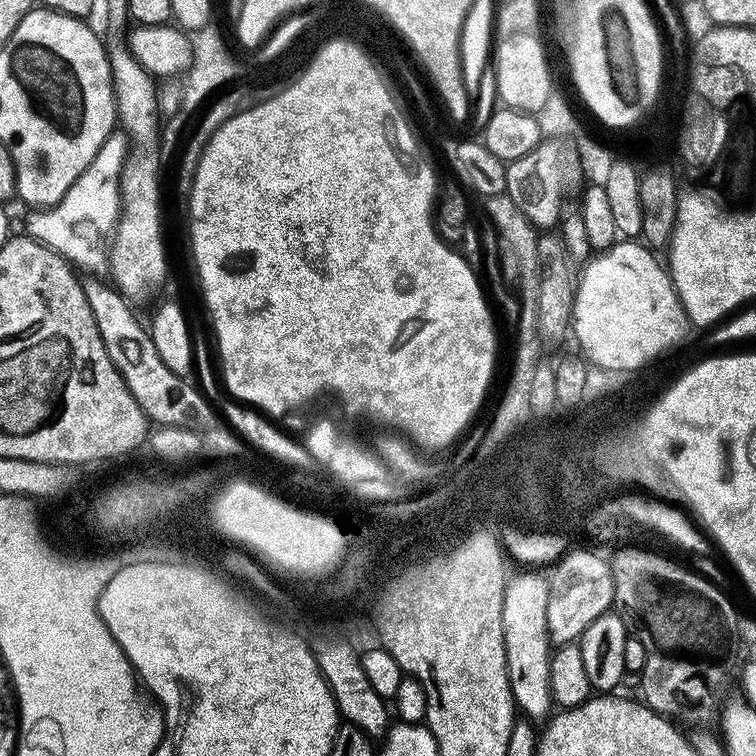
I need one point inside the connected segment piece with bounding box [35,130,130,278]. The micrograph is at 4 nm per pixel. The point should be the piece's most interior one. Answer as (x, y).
(80, 229)

